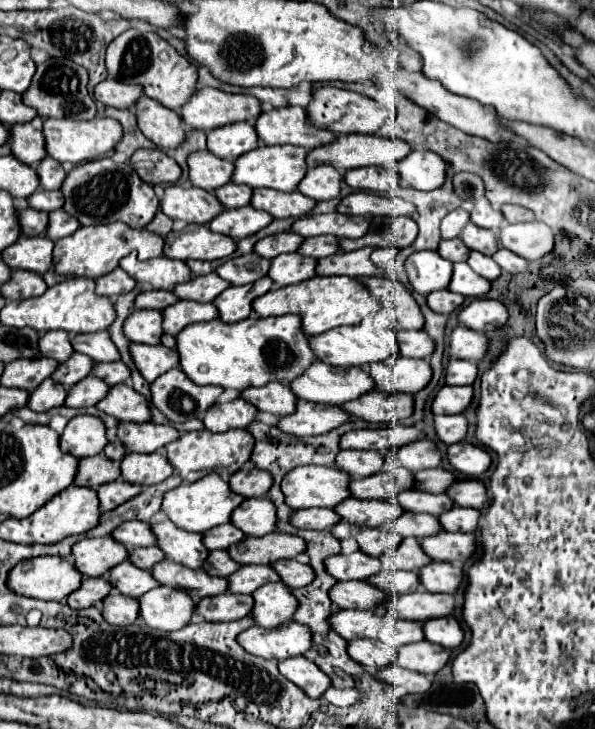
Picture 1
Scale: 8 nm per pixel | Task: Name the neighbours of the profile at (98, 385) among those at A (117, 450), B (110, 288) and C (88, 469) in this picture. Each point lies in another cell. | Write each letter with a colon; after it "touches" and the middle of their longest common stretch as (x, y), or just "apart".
A: apart
B: apart
C: apart

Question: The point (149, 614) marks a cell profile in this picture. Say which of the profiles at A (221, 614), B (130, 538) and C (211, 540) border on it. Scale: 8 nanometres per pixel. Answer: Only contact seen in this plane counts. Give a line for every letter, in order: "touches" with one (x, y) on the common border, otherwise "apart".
A: touches (193, 609)
B: apart
C: apart

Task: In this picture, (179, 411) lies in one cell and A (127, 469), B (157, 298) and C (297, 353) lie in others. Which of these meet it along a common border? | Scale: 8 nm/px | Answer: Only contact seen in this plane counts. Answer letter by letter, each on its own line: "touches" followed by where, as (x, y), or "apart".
A: apart
B: apart
C: touches (197, 383)

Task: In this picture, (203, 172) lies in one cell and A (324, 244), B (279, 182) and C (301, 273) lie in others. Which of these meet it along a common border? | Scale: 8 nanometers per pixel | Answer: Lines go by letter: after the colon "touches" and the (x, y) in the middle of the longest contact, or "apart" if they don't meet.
A: apart
B: touches (232, 170)
C: apart

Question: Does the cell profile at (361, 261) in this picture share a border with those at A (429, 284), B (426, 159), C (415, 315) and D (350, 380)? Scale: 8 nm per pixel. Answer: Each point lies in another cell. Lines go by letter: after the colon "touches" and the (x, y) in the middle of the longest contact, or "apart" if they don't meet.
A: apart
B: apart
C: touches (368, 276)
D: apart

